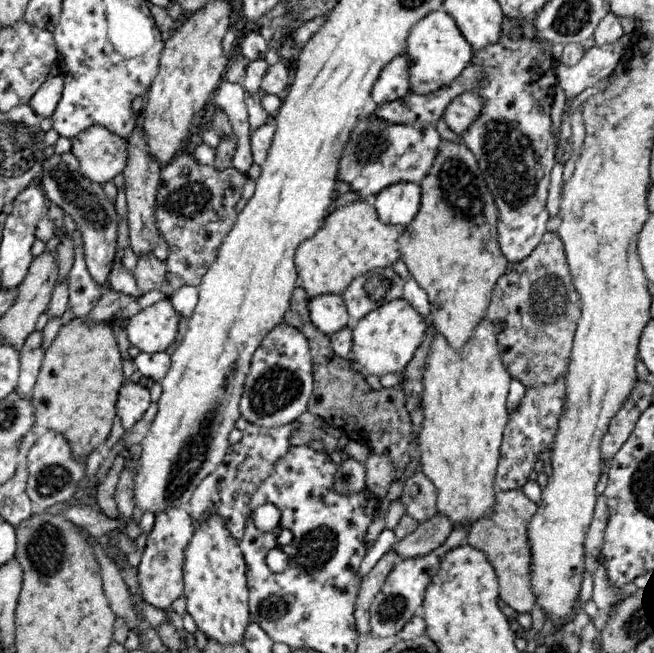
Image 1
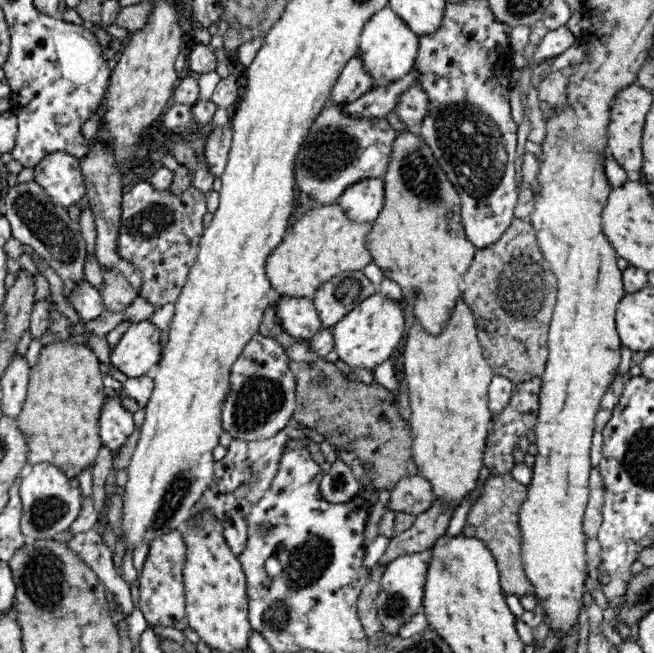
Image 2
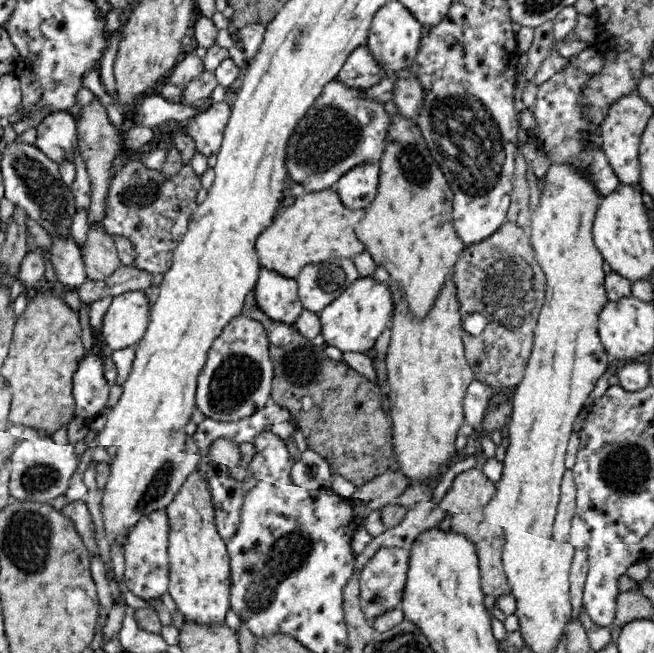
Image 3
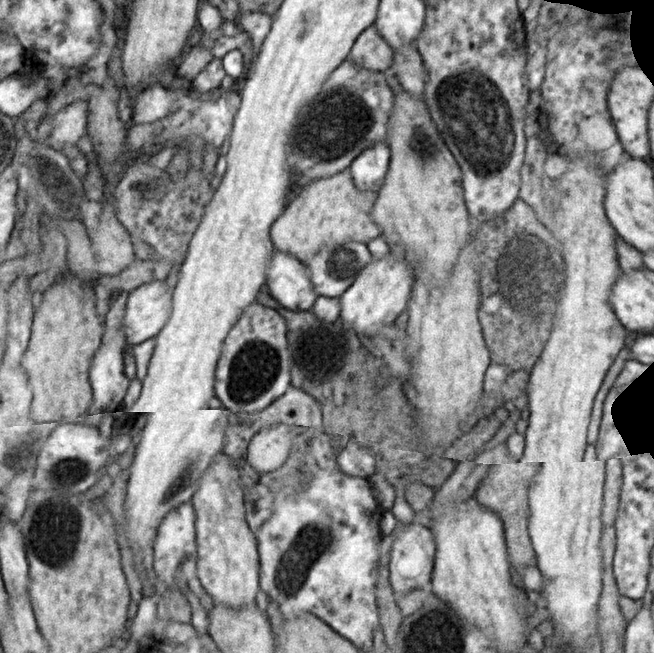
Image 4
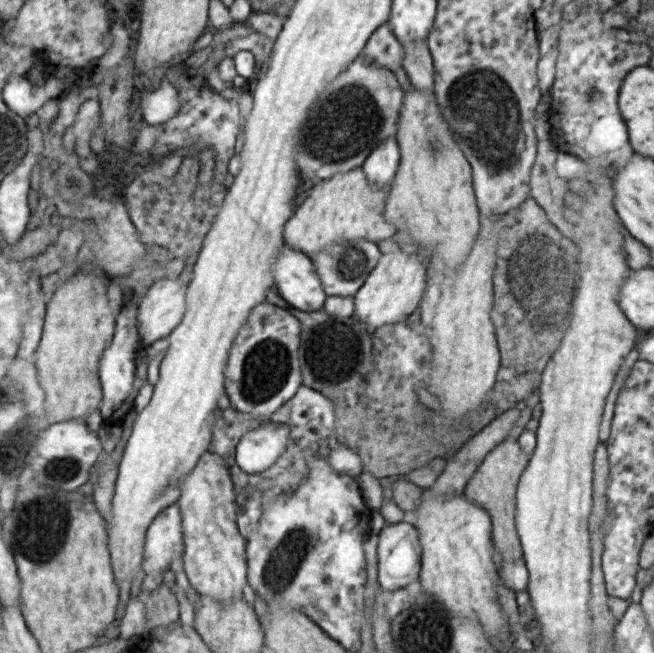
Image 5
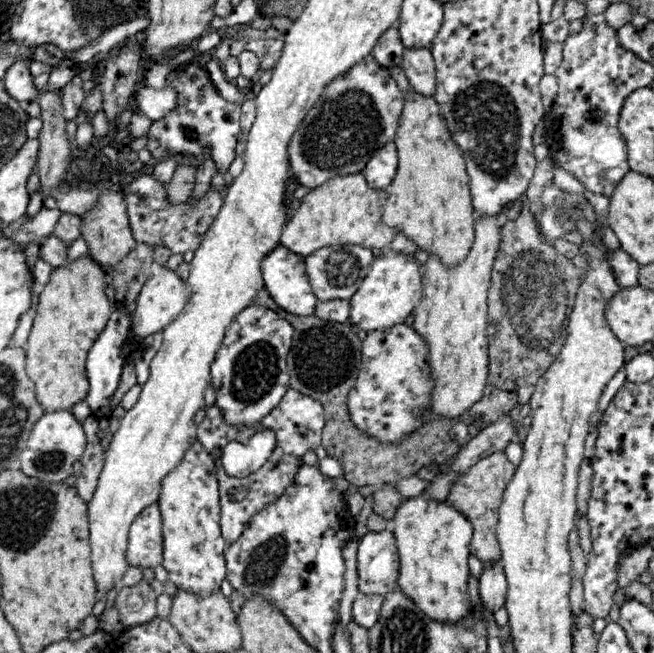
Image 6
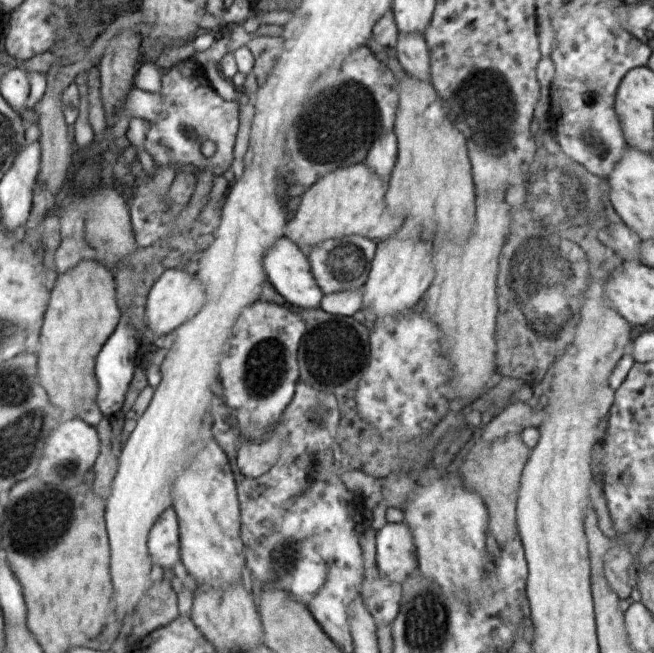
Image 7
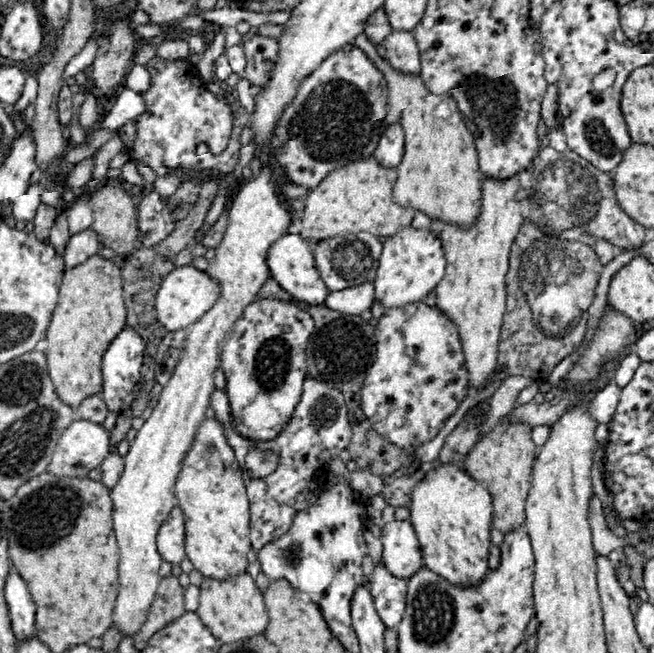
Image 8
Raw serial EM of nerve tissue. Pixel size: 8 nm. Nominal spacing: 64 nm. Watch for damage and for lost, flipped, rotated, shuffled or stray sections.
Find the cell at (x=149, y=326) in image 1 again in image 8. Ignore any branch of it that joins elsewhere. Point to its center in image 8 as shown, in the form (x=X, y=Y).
(x=187, y=295)

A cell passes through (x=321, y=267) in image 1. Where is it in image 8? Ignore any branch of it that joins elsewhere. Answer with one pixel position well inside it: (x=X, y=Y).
(x=358, y=198)

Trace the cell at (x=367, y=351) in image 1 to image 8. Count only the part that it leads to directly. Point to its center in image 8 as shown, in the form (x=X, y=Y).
(x=413, y=262)

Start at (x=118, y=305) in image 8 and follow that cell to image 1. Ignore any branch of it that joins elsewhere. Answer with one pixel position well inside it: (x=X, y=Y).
(x=75, y=394)

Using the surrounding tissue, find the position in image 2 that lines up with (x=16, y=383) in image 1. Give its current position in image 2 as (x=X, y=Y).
(x=0, y=419)

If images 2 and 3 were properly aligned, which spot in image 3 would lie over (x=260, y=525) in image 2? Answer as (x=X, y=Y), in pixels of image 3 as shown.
(x=249, y=509)

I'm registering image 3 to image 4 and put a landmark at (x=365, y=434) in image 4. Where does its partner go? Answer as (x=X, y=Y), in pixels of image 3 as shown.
(x=344, y=448)

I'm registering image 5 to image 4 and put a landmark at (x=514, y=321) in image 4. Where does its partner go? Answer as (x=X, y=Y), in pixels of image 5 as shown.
(x=526, y=321)

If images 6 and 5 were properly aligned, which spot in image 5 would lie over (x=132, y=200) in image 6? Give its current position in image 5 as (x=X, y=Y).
(x=135, y=204)

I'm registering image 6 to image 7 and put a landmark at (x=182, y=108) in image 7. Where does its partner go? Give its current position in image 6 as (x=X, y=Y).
(x=184, y=107)

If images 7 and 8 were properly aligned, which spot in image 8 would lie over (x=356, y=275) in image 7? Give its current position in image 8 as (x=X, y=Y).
(x=364, y=274)

